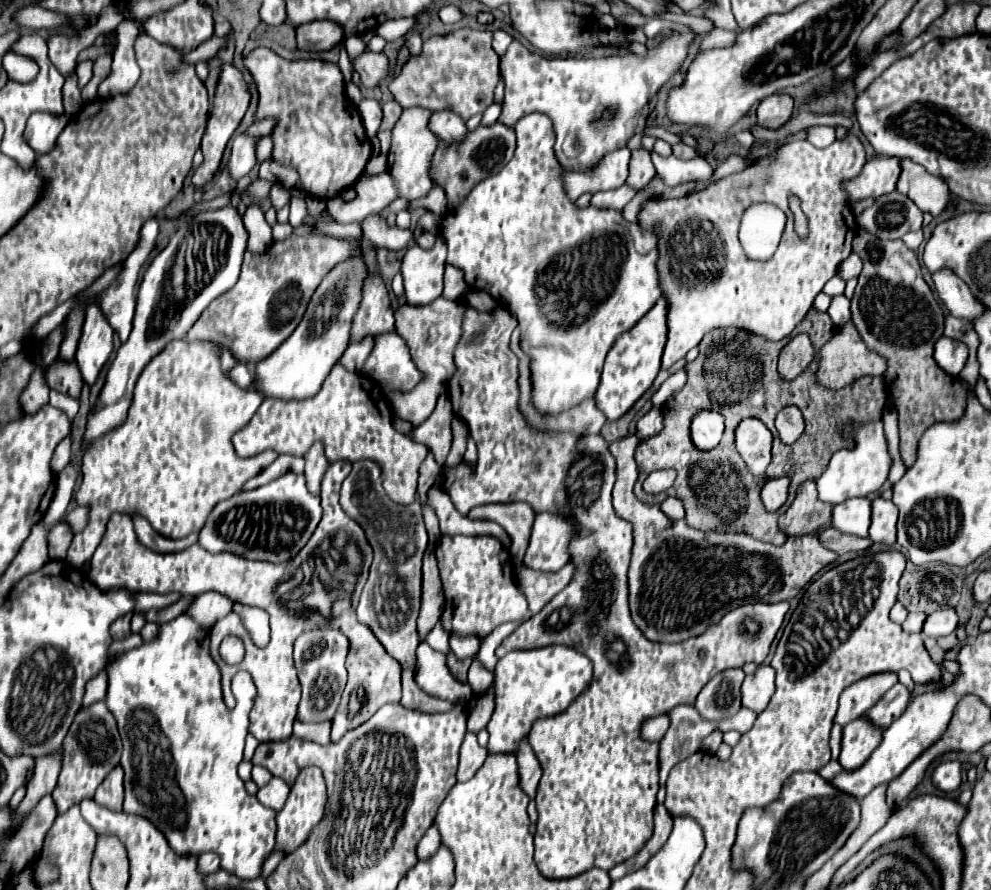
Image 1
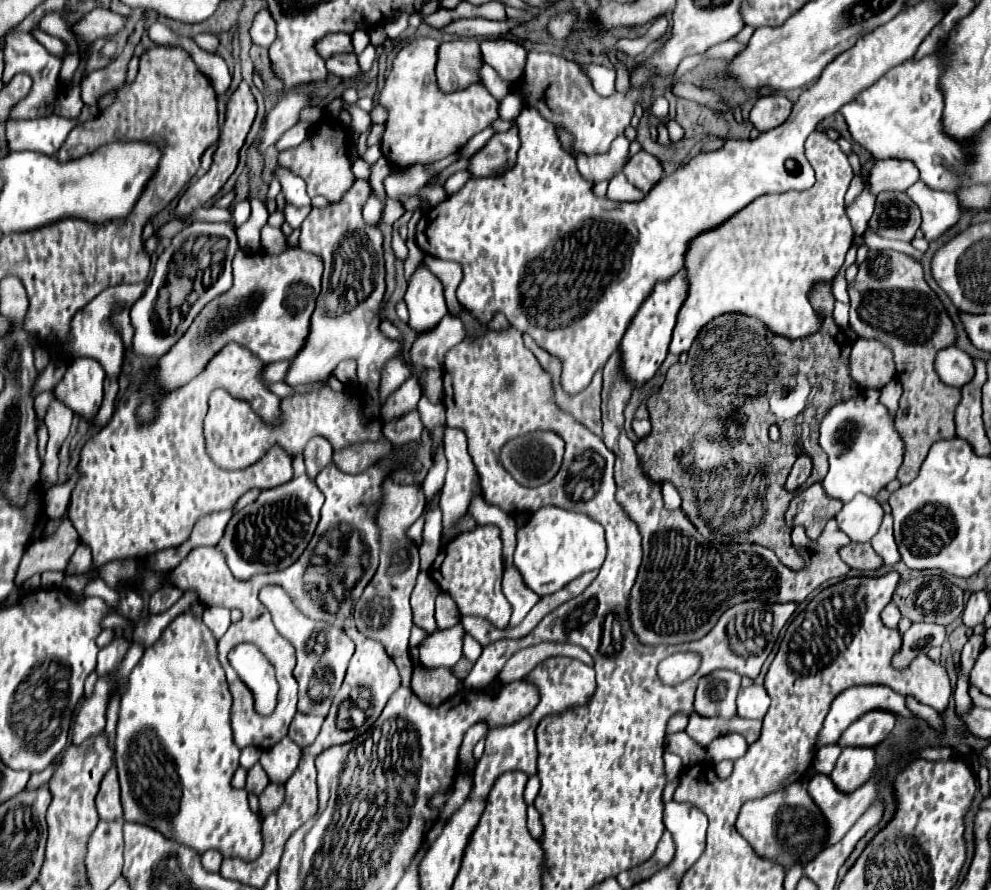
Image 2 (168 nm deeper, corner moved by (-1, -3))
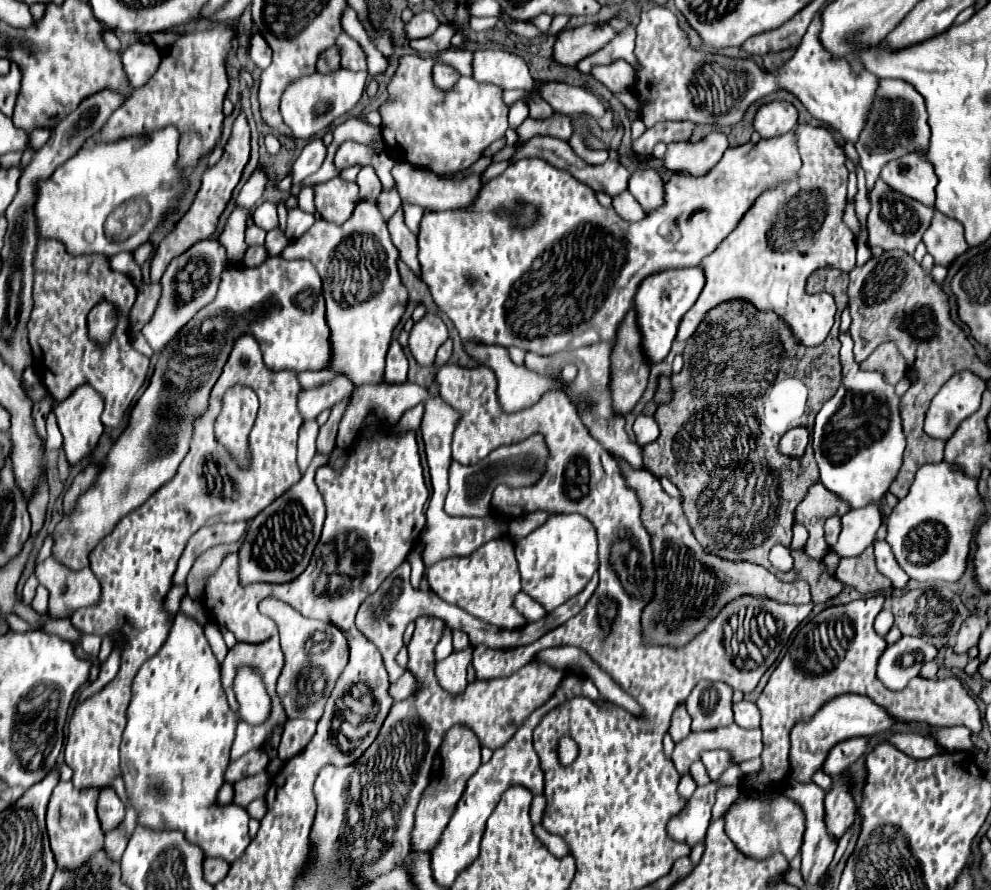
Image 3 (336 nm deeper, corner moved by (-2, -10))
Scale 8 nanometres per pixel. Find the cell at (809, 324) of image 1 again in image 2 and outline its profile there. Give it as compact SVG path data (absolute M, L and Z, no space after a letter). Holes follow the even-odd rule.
M833 280L819 282L821 284L821 302L823 302L823 328L807 338L789 340L785 336L773 334L765 324L757 318L749 318L745 314L721 314L713 318L707 326L701 328L701 334L693 340L689 350L689 358L685 364L673 364L667 370L665 384L661 386L659 394L653 394L647 400L647 410L651 416L653 430L649 436L637 442L637 456L645 470L645 474L655 480L671 480L681 498L683 498L683 512L693 522L693 526L711 542L723 540L723 544L759 544L777 554L777 558L791 570L803 570L805 560L797 554L795 546L791 544L791 526L785 522L785 512L789 502L793 500L795 492L785 490L785 480L791 472L793 462L801 450L813 450L813 474L805 482L811 486L821 482L827 474L827 458L821 446L817 444L819 436L819 422L829 406L843 402L851 396L857 396L861 388L849 376L849 338L833 320L833 306L835 298L831 292ZM791 370L801 370L809 376L813 386L813 414L811 420L797 420L789 422L785 430L781 430L781 440L769 440L769 422L773 422L773 414L769 414L769 394L773 392L777 378L785 374L793 374Z

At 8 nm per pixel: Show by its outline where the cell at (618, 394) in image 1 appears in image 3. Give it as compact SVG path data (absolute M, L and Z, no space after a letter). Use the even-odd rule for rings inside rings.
M690 267L690 269L682 269L682 271L672 269L672 271L658 273L656 277L642 281L634 303L636 303L638 329L642 335L642 353L650 361L650 365L662 363L666 359L670 345L676 337L680 319L696 303L702 287L704 287L704 277L698 267Z

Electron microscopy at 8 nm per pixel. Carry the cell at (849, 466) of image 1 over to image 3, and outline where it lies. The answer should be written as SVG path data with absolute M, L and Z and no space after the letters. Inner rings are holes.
M848 331L840 333L840 343L844 381L838 393L816 415L812 447L822 485L856 509L884 497L900 471L906 441L898 413L900 397L894 393L894 385L886 383L880 373L860 371L854 361L854 341Z

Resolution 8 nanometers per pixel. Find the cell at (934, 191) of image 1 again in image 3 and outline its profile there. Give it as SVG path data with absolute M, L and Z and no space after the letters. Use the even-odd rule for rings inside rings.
M934 209L932 223L926 229L922 241L934 261L946 267L968 249L968 243L964 239L964 227L958 221L940 213L938 209Z

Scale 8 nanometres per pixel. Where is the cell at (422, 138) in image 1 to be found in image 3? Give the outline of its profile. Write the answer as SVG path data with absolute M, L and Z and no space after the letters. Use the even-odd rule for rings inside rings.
M452 47L438 53L436 57L400 57L398 69L388 83L388 99L378 109L382 115L382 137L386 151L396 161L408 161L416 167L430 169L432 173L462 171L480 159L482 151L492 141L504 137L504 131L508 129L506 105L512 105L518 99L526 99L529 117L538 121L554 113L554 109L538 95L526 95L522 90L505 90L502 93L502 89L496 85L478 83L474 77L462 77L454 89L440 91L432 80L432 69L436 63L454 65L460 67L462 75L472 75L472 51L468 49Z

